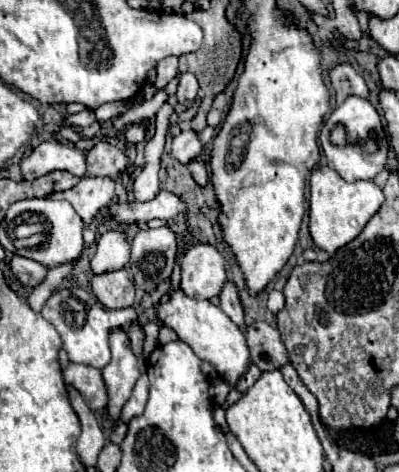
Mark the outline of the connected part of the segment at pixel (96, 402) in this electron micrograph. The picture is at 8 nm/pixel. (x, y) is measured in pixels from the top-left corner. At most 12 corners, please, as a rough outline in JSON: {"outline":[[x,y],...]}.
{"outline":[[70,363],[66,383],[74,385],[92,411],[108,405],[96,367]]}

